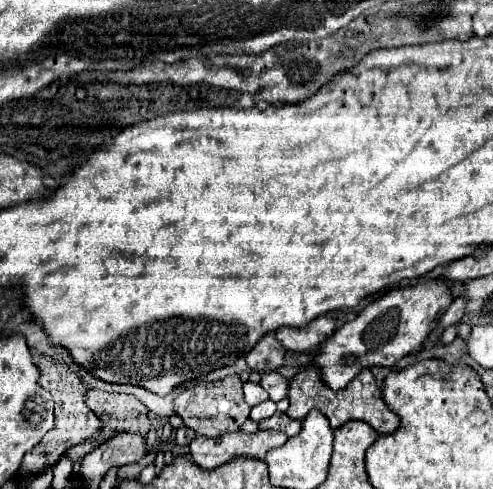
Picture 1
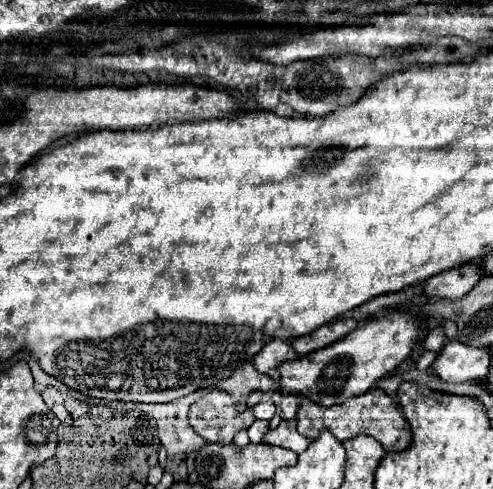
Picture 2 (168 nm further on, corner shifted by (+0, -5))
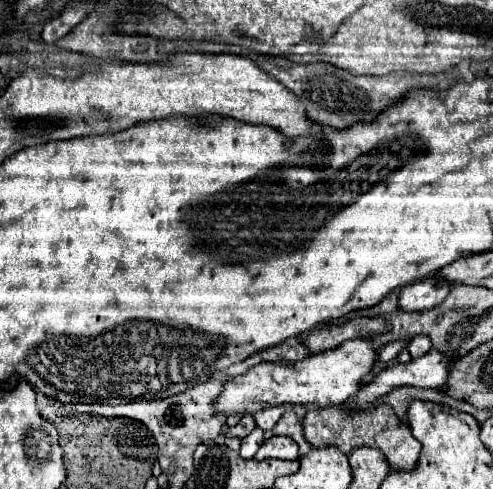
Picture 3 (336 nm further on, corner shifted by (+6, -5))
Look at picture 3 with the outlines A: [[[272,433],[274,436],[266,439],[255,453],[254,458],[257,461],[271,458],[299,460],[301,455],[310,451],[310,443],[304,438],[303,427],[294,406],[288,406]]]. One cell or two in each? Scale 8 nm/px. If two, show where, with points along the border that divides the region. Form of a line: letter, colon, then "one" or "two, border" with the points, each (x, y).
A: two, border (274, 436), (289, 436), (298, 446), (300, 456)

